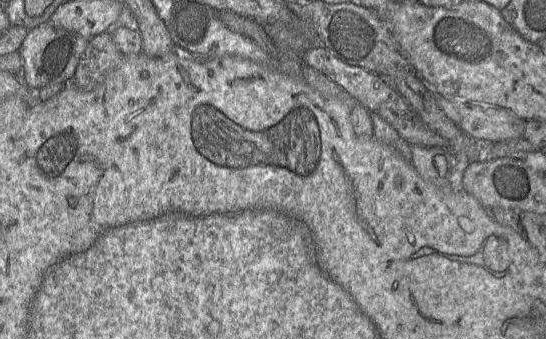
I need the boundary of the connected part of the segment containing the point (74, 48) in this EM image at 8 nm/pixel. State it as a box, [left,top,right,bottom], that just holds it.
[18,21,88,91]

